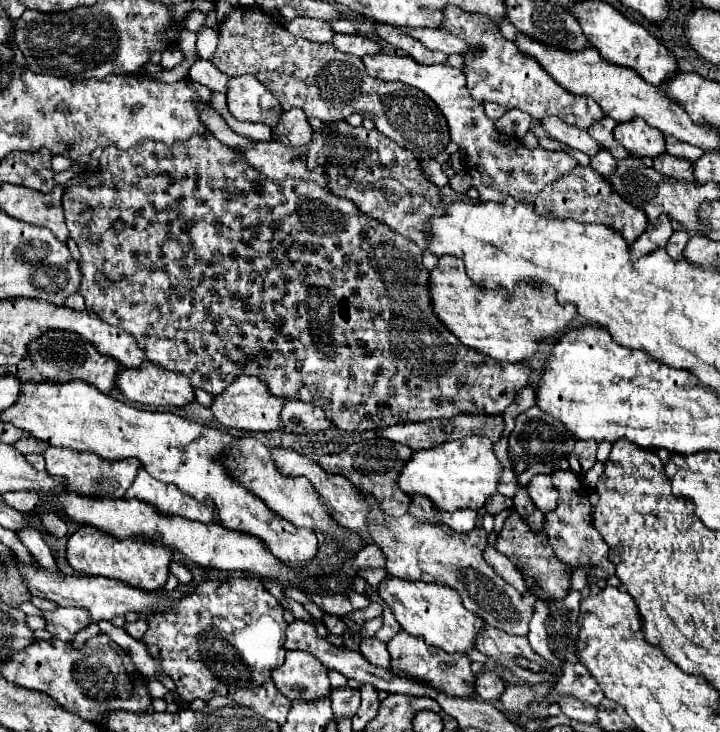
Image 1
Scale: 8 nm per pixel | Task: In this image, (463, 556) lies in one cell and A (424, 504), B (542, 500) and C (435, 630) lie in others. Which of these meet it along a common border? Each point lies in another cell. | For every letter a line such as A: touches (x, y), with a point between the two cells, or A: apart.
A: touches (423, 521)
B: apart
C: touches (446, 586)

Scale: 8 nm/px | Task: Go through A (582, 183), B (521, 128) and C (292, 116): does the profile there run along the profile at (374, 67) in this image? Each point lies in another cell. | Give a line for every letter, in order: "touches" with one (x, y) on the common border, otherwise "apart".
A: touches (552, 182)
B: touches (504, 132)
C: apart

